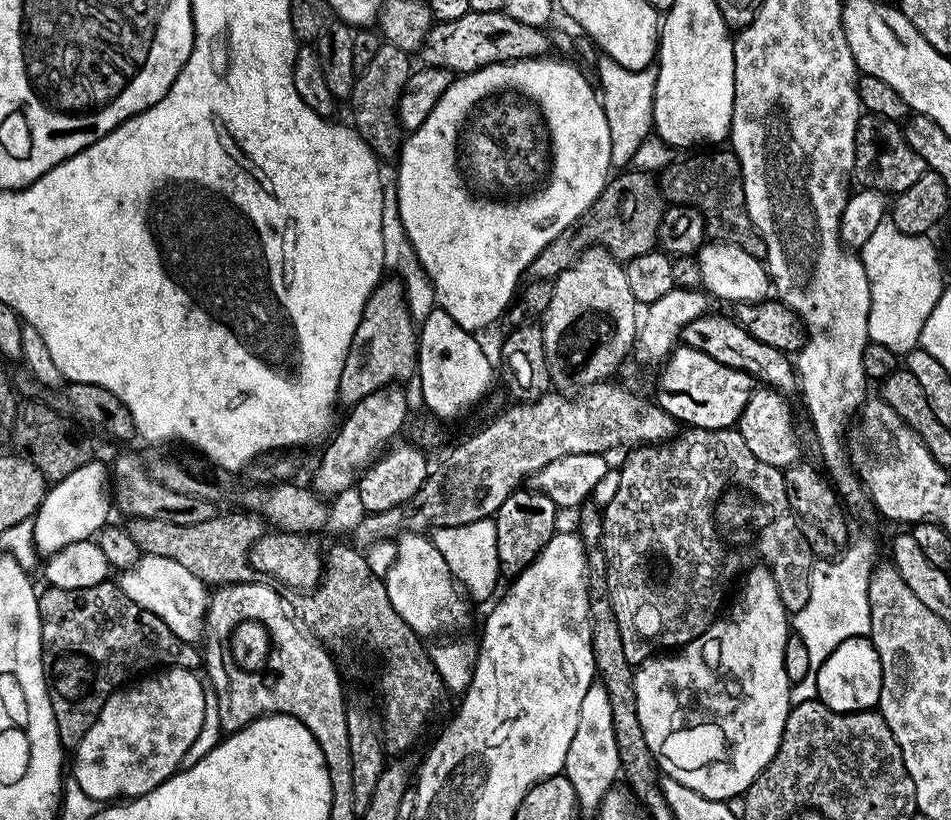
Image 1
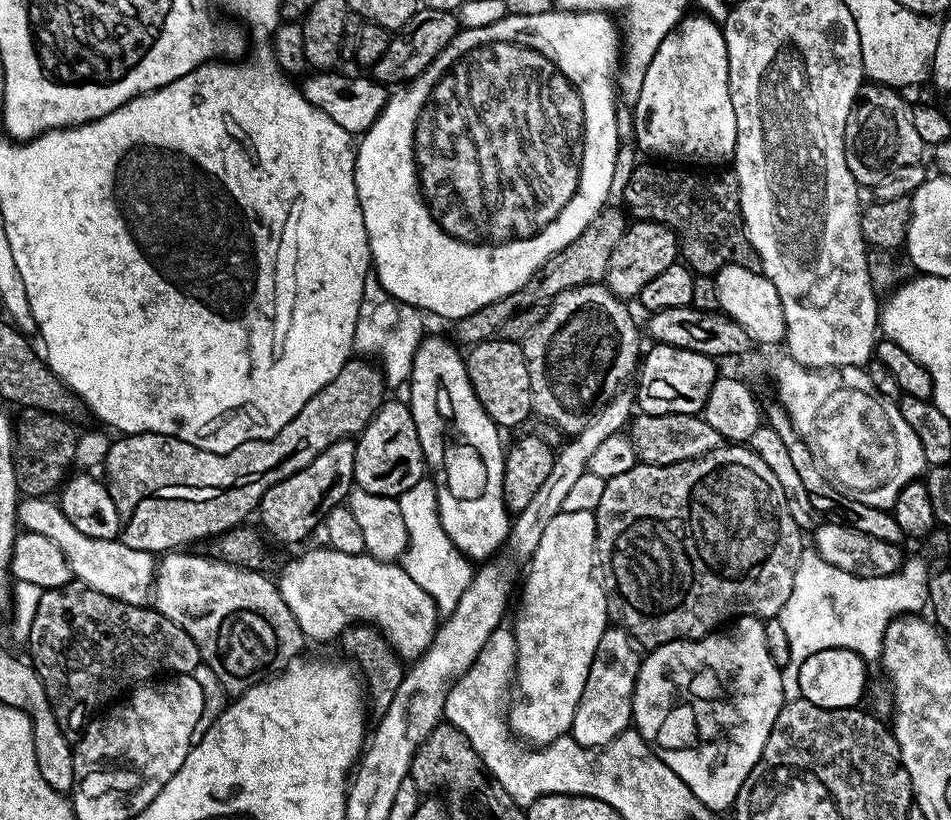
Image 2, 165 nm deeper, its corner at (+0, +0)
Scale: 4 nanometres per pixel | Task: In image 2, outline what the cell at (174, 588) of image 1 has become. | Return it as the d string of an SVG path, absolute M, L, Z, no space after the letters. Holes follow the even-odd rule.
M29 496L21 499L16 506L16 519L27 531L43 534L50 542L58 542L58 550L66 554L66 562L70 562L72 575L79 583L127 604L144 606L149 603L156 579L157 561L153 553L134 550L121 544L119 539L95 540L86 538L86 534L78 534L78 529L70 526L70 518L62 514L59 503L52 498Z

